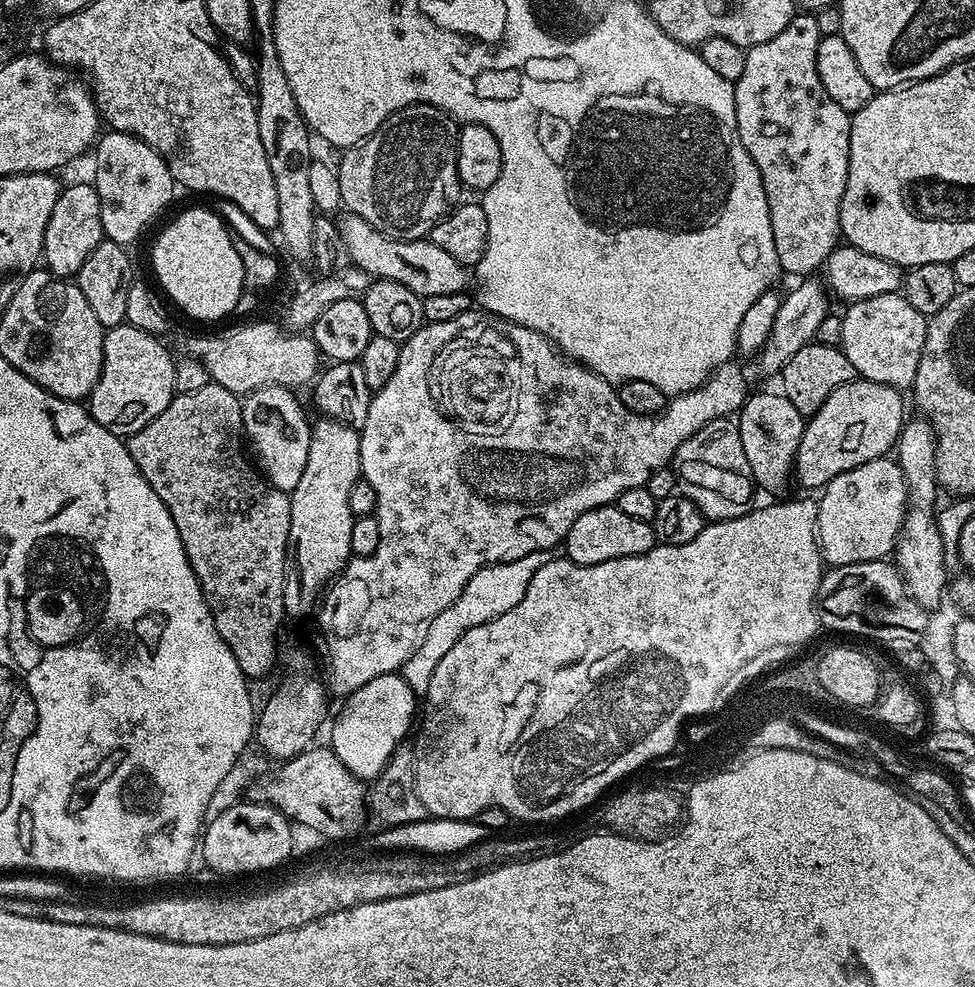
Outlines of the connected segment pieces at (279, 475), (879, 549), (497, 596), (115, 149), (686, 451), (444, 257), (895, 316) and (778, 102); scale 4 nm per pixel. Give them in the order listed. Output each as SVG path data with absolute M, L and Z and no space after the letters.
M269 384L266 388L259 388L243 397L240 409L244 419L244 434L250 448L256 451L260 459L258 468L266 477L268 483L273 484L278 490L292 493L302 479L302 470L306 470L306 454L310 454L310 438L312 437L312 424L304 413L302 405L296 401L295 391L281 388L279 384Z
M895 459L871 460L862 466L854 466L854 470L846 470L842 474L838 474L831 482L824 485L818 496L816 538L820 542L820 555L825 565L837 568L847 564L891 557L907 512L908 487L906 486L906 478Z
M551 551L535 552L526 554L526 558L518 558L514 562L488 564L482 570L478 570L478 574L474 574L474 578L466 582L466 590L458 594L454 603L446 606L446 610L442 610L442 614L434 617L423 629L414 654L410 654L402 669L402 675L406 678L410 690L418 694L427 693L430 678L434 674L434 666L442 662L442 657L454 647L454 642L458 642L458 638L462 638L466 630L482 626L482 622L490 622L506 614L506 610L514 610L514 606L522 602L526 586L530 586L530 578L534 578L534 574L538 574L538 570L542 570L542 566L546 566L546 562L550 562L553 558Z
M105 131L94 145L95 152L94 187L100 199L102 230L107 239L132 246L155 222L156 215L171 202L174 189L172 175L163 158L134 134Z
M724 417L696 431L679 447L672 464L681 493L698 506L707 521L733 520L750 510L752 492L755 493L756 488L735 421Z
M351 214L339 217L342 242L346 242L349 261L355 267L366 270L368 275L377 280L389 280L406 286L406 290L414 290L418 297L430 294L454 294L463 292L469 286L470 272L465 265L450 258L446 250L434 246L430 238L422 240L395 240L382 234L370 222Z
M900 292L849 303L842 312L842 342L839 347L850 358L857 377L882 382L891 388L911 389L916 383L918 362L926 342L928 320Z
M815 15L793 16L782 34L774 34L770 42L755 44L747 49L742 78L734 81L738 138L742 138L746 154L750 154L754 166L758 166L758 174L766 190L780 271L784 274L789 272L795 278L808 278L815 273L812 272L815 268L823 269L828 263L828 255L841 243L840 211L850 166L852 118L849 112L838 106L838 102L834 102L834 98L830 98L830 94L826 94L826 90L822 90L822 78L818 78L816 61L820 37Z

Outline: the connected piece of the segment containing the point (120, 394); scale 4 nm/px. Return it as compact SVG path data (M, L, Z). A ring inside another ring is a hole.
M127 322L107 329L104 334L104 361L102 362L102 374L100 380L94 386L91 396L86 401L86 407L91 412L92 417L106 430L110 430L114 435L127 438L133 436L142 426L149 424L176 395L174 386L174 370L176 360L168 353L165 341L159 336L151 336L146 330L138 330L138 326Z

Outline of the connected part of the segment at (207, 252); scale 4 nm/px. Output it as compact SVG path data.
M188 208L185 212L178 213L177 216L157 234L156 241L152 244L152 272L156 275L157 281L155 280L155 283L162 289L163 295L167 297L169 301L172 299L186 315L193 316L196 320L220 320L223 316L230 315L231 312L235 310L236 303L240 300L240 295L245 295L246 292L244 287L244 275L242 274L242 258L238 258L236 240L234 236L228 233L227 226L208 208Z

